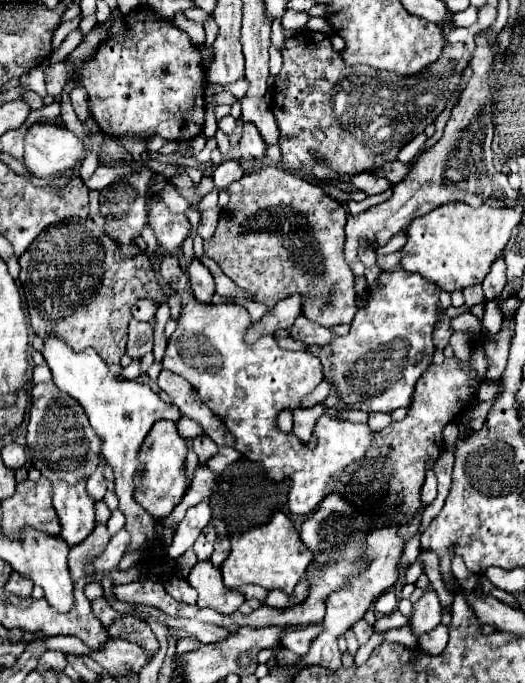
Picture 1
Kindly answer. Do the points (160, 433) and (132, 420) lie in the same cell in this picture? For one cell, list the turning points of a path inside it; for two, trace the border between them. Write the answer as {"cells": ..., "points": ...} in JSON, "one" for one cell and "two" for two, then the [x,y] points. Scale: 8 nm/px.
{"cells":"two","points":[[148,512],[142,506],[139,506],[134,499],[133,482],[138,470],[139,448],[155,422],[158,422],[160,419],[173,419],[176,423]]}

